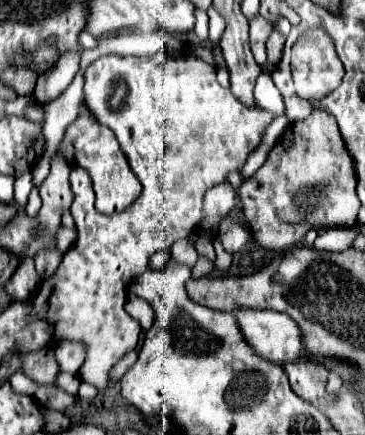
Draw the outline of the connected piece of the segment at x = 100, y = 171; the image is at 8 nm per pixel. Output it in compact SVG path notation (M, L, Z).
M80 110L78 118L68 124L68 128L64 130L64 138L58 146L58 156L62 156L68 166L80 166L88 170L90 178L94 178L94 192L100 202L102 214L116 214L126 210L126 206L130 206L140 194L140 182L130 170L130 164L122 154L114 132L96 122L90 110Z

